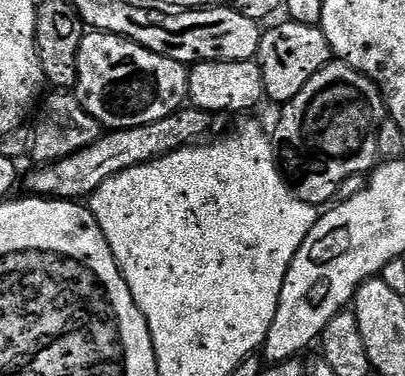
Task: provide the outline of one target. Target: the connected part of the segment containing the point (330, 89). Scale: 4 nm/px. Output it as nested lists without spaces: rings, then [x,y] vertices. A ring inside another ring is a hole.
[[[340,60],[330,61],[328,66],[324,66],[319,72],[315,72],[315,76],[311,76],[311,80],[307,80],[307,84],[299,92],[299,96],[295,96],[290,102],[284,103],[281,119],[277,122],[277,134],[275,133],[275,146],[279,151],[279,162],[283,167],[284,173],[287,175],[288,181],[291,183],[293,193],[299,200],[303,200],[307,204],[318,208],[324,207],[326,204],[332,203],[335,199],[339,186],[345,180],[355,176],[356,174],[368,175],[370,171],[378,165],[379,162],[379,136],[381,135],[381,126],[387,120],[387,111],[385,108],[385,97],[381,95],[381,90],[371,81],[365,74],[361,74],[355,68],[351,68],[348,62]]]

